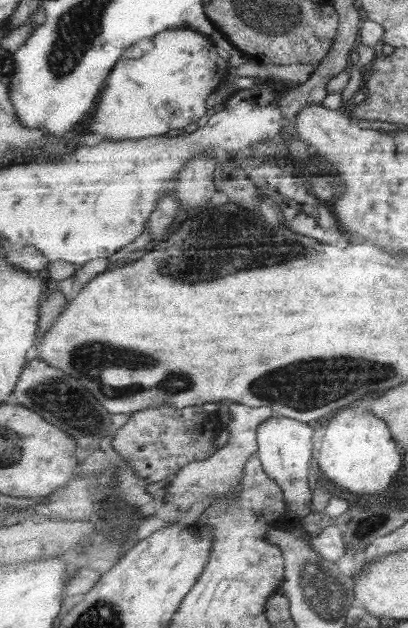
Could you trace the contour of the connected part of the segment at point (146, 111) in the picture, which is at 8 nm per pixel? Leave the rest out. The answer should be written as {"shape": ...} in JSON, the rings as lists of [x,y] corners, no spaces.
{"shape":[[[170,29],[156,36],[156,50],[144,58],[122,58],[114,68],[114,74],[106,82],[100,104],[86,132],[104,134],[110,141],[142,139],[166,135],[170,130],[184,130],[190,124],[202,124],[207,120],[208,98],[224,84],[230,62],[224,60],[218,52],[218,45],[210,37],[194,29]]]}

